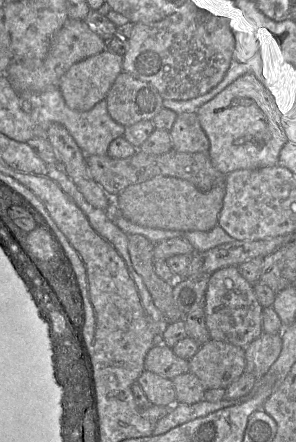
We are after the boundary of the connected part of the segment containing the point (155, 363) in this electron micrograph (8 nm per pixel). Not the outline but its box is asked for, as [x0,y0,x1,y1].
[145,345,189,380]

